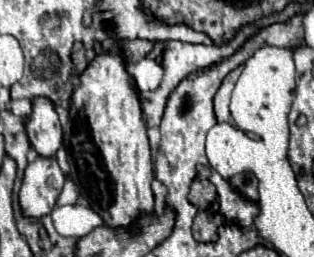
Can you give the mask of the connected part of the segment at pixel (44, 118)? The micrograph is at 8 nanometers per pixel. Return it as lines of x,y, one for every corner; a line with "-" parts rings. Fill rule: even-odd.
32,100
32,116
26,120
26,132
38,156
56,156
56,152
62,148
62,132
58,114
50,100

